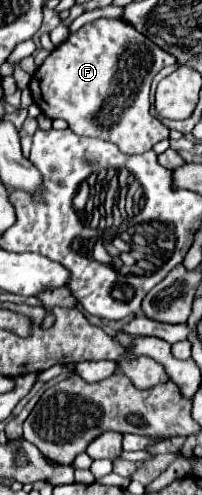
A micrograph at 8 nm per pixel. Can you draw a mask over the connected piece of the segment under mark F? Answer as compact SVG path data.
M102 17L80 27L46 57L46 61L32 75L30 91L32 91L34 103L42 109L46 117L64 119L74 133L110 141L128 155L144 153L152 149L154 143L168 139L170 135L170 129L162 125L160 119L150 115L148 93L150 93L150 83L154 75L162 67L172 63L176 63L176 59L170 53L162 51L160 47L154 47L154 43L148 41L142 33L138 33L130 23L122 19Z

